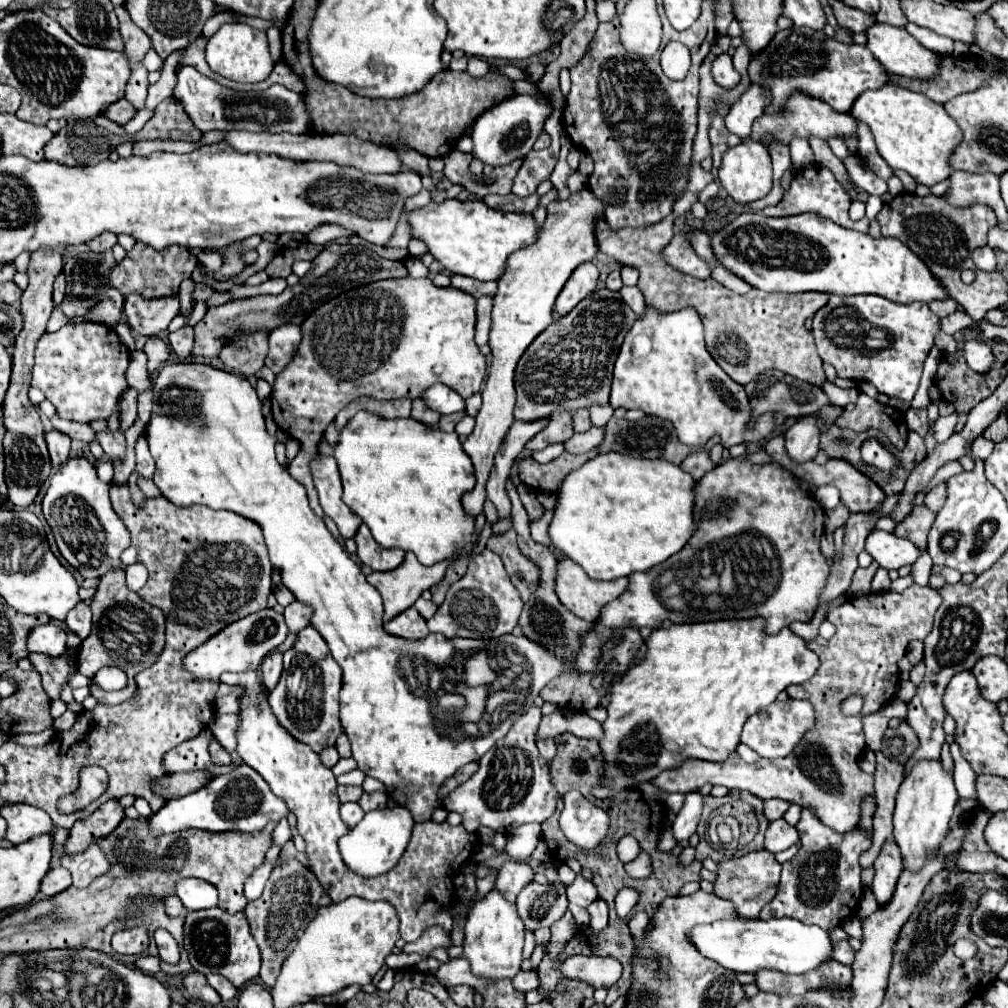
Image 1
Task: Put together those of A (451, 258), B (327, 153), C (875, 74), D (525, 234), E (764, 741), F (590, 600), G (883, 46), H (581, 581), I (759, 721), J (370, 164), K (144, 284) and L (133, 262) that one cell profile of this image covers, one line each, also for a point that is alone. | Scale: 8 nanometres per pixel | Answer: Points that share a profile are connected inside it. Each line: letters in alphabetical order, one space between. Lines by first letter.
A D
B J
C
E I
F H
G
K L

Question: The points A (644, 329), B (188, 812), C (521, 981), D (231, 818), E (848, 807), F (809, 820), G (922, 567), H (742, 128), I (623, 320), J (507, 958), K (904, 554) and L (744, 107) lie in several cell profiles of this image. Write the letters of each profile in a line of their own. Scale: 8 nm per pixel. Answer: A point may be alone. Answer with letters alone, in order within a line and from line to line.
A
B D
C
E
F
G
H L
I
J
K

